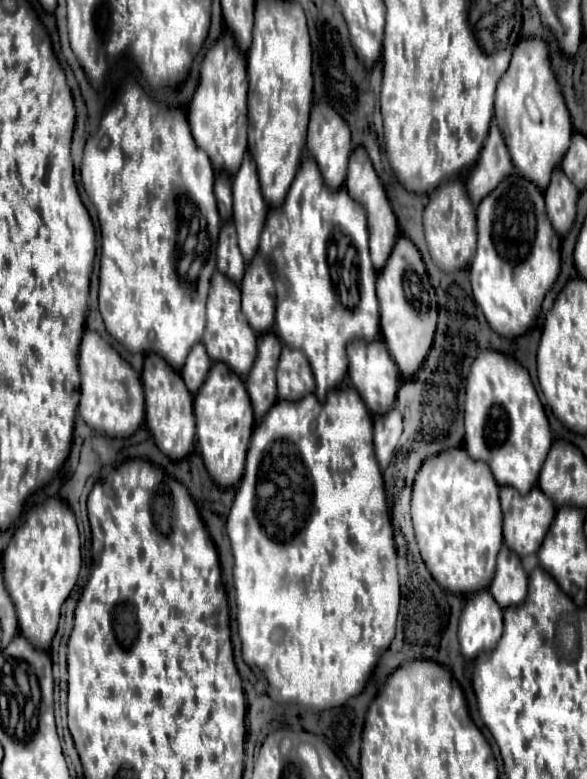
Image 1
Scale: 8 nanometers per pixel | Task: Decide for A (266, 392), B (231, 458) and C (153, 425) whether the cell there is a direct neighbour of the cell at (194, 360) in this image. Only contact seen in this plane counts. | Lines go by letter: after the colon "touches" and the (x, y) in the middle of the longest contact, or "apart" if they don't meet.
A: apart
B: touches (204, 379)
C: touches (185, 385)

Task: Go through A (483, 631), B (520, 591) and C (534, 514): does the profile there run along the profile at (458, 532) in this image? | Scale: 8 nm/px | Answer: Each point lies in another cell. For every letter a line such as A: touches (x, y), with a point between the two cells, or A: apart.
A: touches (476, 592)
B: touches (495, 566)
C: touches (501, 515)

